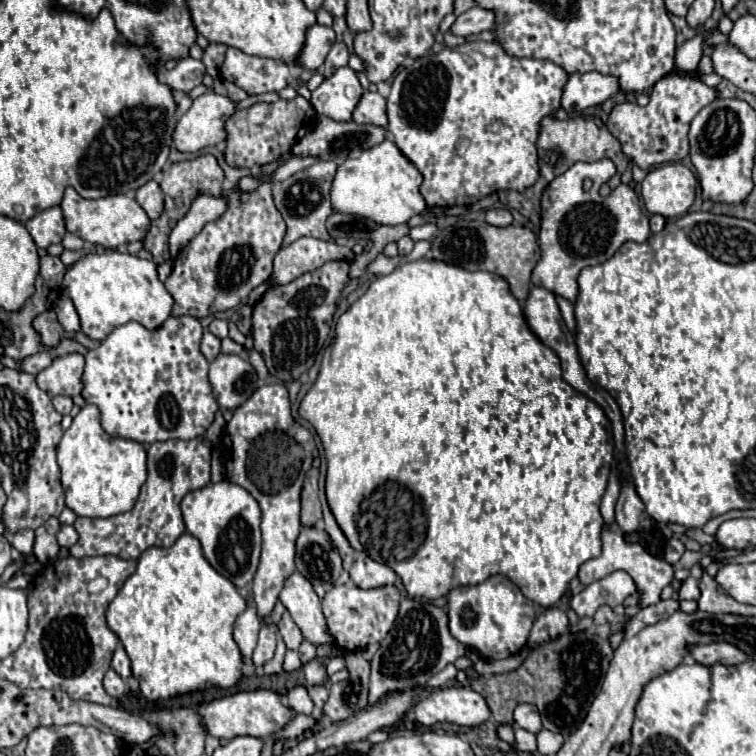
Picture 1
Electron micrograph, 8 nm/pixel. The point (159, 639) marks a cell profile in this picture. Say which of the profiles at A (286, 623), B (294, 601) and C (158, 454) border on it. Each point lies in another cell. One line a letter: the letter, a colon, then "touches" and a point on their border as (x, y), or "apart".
A: apart
B: apart
C: touches (160, 546)

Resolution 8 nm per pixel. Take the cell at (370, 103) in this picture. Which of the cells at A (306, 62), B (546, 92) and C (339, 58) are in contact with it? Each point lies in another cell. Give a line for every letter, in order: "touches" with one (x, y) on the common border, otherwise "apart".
A: apart
B: touches (386, 113)
C: apart

